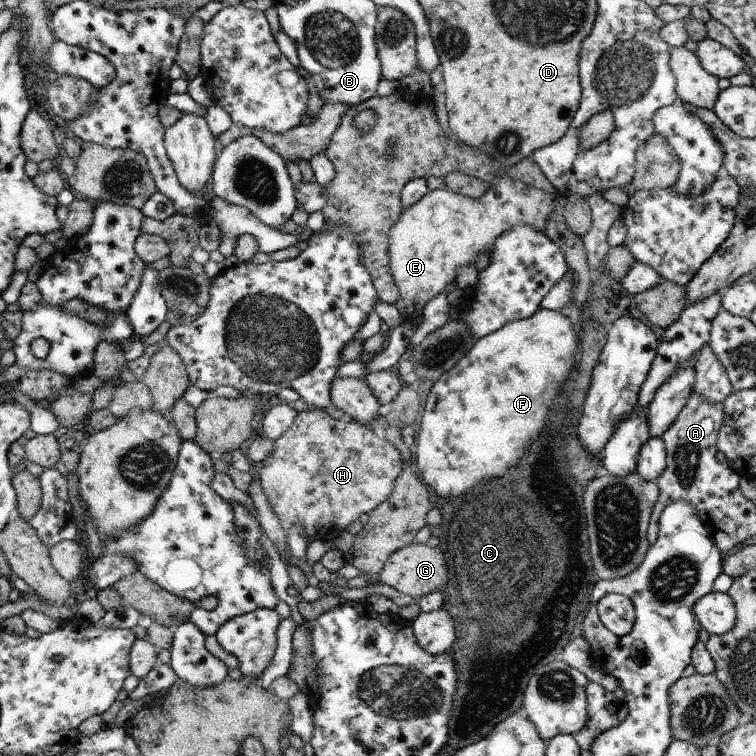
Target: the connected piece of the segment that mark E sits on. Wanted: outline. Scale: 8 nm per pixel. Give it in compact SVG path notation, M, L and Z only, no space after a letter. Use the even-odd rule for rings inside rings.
M500 175L498 179L480 196L468 196L451 192L448 189L429 191L424 198L418 200L408 210L403 210L398 222L392 226L390 232L389 256L390 270L394 276L394 283L400 290L400 297L404 301L404 314L423 314L424 306L432 298L441 294L448 284L456 281L456 270L463 266L476 264L479 252L484 250L492 254L494 242L516 226L532 226L538 232L545 232L550 214L554 211L554 201L558 193L548 194L534 186L526 186L519 179L512 179L507 175Z

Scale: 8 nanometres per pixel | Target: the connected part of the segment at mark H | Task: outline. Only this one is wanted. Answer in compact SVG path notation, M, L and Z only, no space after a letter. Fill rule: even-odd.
M316 409L307 412L300 412L298 416L294 418L292 426L286 430L286 433L282 434L282 436L274 442L274 450L272 450L272 453L266 458L266 460L256 464L253 463L253 469L257 471L255 477L260 480L260 485L268 499L268 504L270 504L272 512L274 512L276 517L280 519L282 527L288 529L296 521L302 522L302 526L306 528L306 533L309 534L309 538L313 533L320 533L321 530L346 531L346 528L348 528L352 522L358 520L362 514L372 513L372 510L375 510L380 504L382 504L382 502L384 502L384 500L387 500L390 497L392 490L394 490L394 482L396 482L396 478L400 476L402 468L403 460L398 449L388 442L388 440L376 436L372 429L366 428L365 426L362 426L362 424L358 424L358 422L354 422L347 418L335 420L326 412L326 410Z

